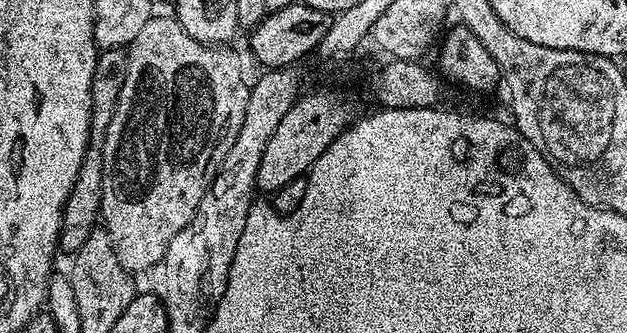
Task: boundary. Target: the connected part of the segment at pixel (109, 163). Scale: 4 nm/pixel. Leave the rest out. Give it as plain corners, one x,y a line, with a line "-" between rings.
152,16
141,29
140,34
128,45
126,55
126,75
122,81
122,87
118,93
116,112
112,112
112,124
106,126
106,139
102,155
104,156
104,180
102,181
102,213
100,222
108,232
112,240
112,252
116,252
116,260
124,269
137,272
137,270
154,269
161,263
166,255
168,244
172,237
180,232
181,228
187,226
196,208
203,199
204,192
208,192
209,186
213,183
218,169
224,163
228,150
236,141
240,133
241,125
244,124
245,108
248,106
251,87
248,80
242,75
242,62
230,51
230,48
215,48
207,46
205,42
192,40
188,32
184,32
182,25
178,23
177,17
158,18

